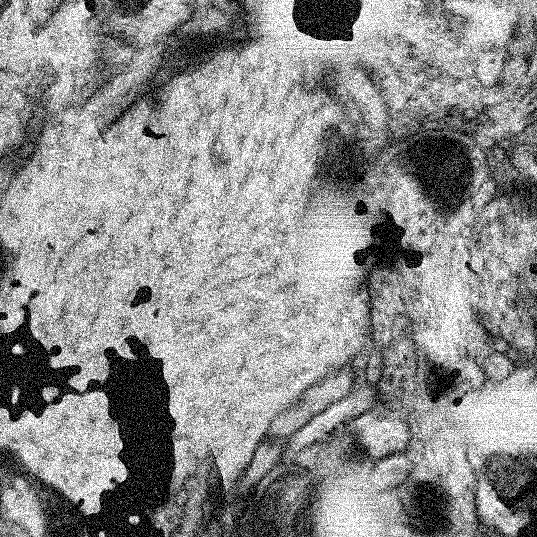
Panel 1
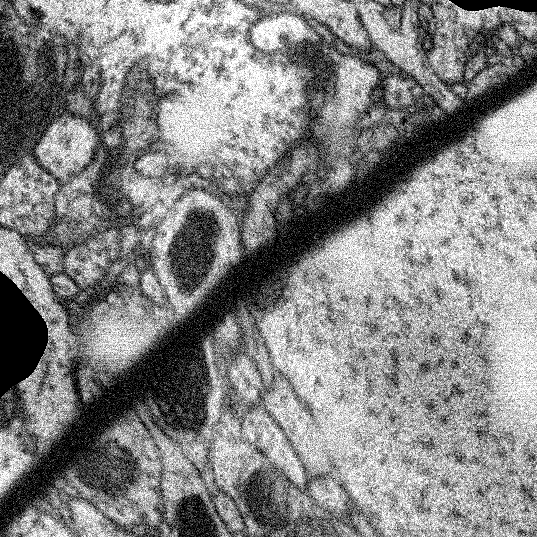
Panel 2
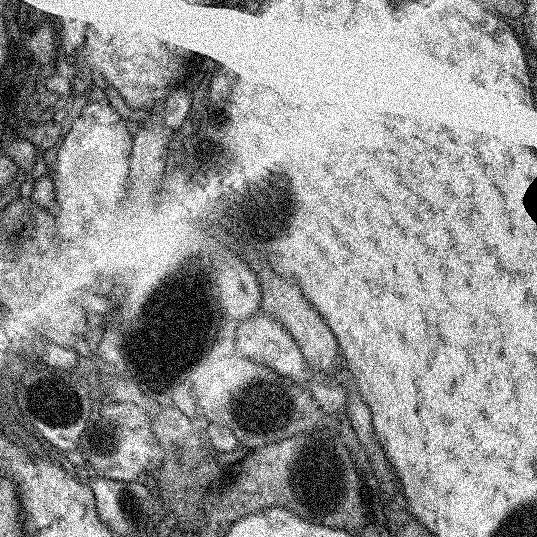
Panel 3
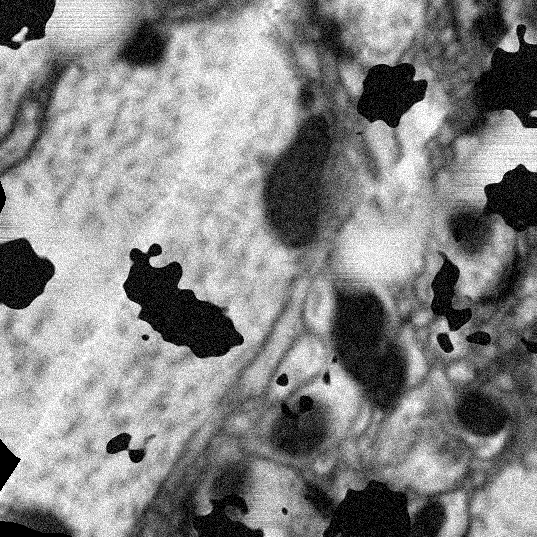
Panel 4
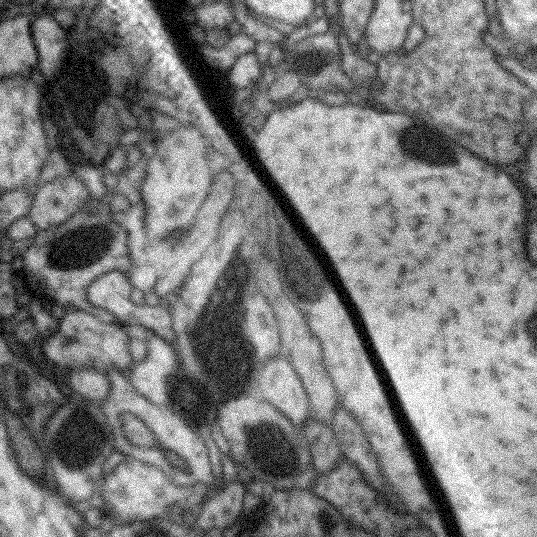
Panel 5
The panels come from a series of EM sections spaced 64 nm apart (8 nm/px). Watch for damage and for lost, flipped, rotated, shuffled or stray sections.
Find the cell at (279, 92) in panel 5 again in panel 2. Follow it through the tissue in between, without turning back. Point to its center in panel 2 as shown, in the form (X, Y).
(378, 138)

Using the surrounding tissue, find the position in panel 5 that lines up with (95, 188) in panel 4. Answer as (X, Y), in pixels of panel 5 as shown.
(448, 281)

